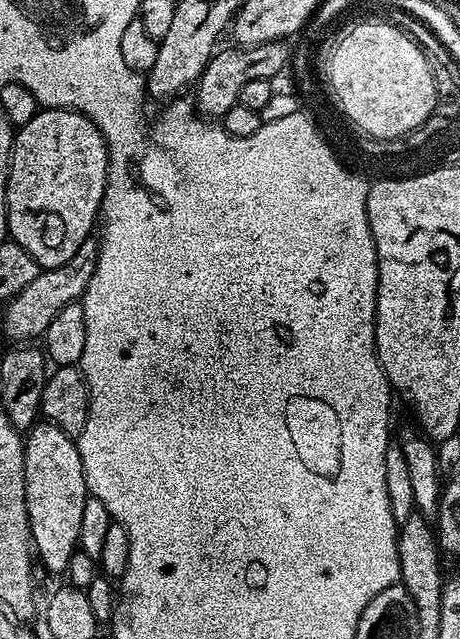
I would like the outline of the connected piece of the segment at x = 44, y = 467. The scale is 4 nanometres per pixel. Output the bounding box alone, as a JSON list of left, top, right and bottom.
[24,421,88,573]

